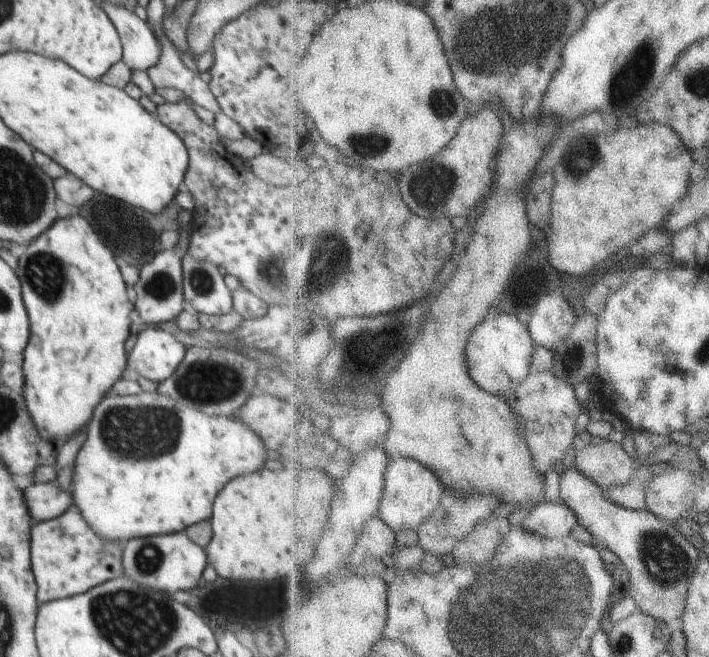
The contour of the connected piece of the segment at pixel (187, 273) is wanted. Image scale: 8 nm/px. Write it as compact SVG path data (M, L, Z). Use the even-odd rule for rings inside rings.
M186 252L182 258L186 305L212 317L233 311L233 291L224 282L224 272L208 260L196 260Z

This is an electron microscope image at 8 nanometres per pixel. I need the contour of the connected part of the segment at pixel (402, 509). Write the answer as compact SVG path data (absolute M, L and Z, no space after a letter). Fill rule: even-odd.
M401 458L392 461L386 478L386 495L379 515L392 526L397 533L404 530L420 531L421 526L440 508L447 493L442 478L432 472L426 464L414 458Z

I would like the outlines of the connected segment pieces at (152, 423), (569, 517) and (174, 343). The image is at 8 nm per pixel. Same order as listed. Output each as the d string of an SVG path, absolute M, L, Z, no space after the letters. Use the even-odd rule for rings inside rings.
M140 390L128 396L106 396L94 412L88 426L88 440L81 444L74 462L70 494L86 524L104 542L122 542L122 538L164 536L185 531L188 526L210 520L213 502L225 484L233 478L256 472L264 466L266 444L244 422L234 416L210 416L182 408L176 400ZM136 444L146 448L134 448Z
M559 499L546 500L542 506L534 508L521 523L526 530L542 534L546 538L568 537L578 524L578 514Z
M147 328L139 333L127 357L127 373L159 383L176 372L186 351L185 344L176 340L172 333L160 328Z

